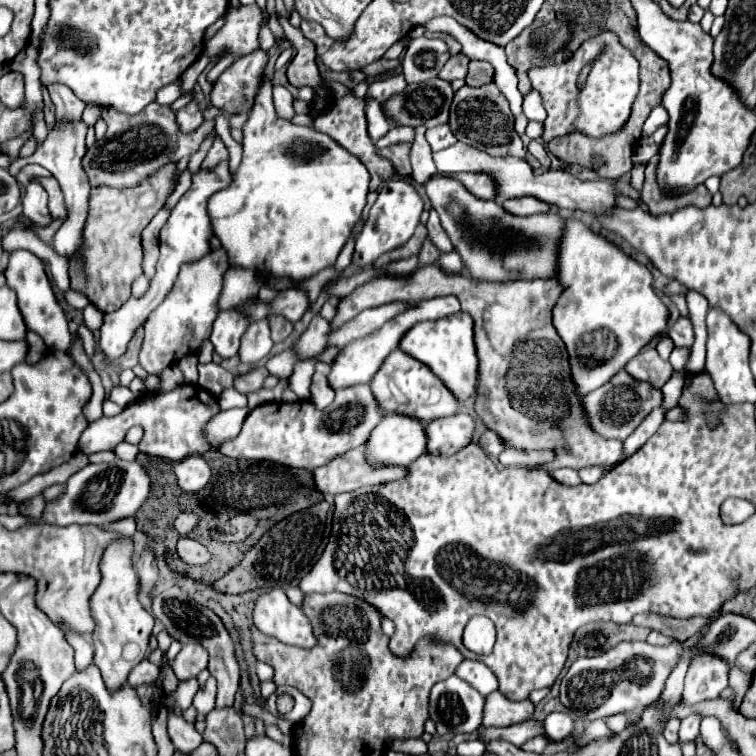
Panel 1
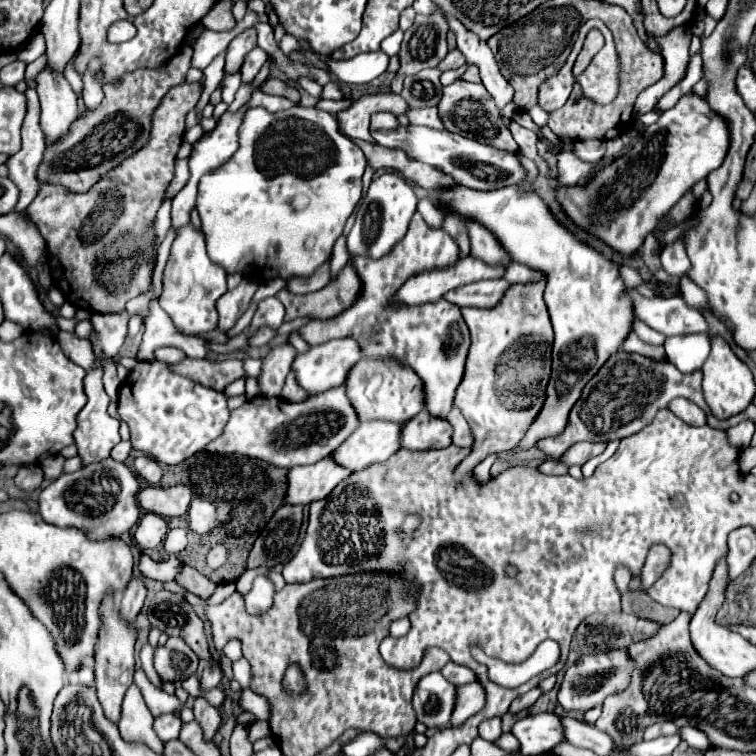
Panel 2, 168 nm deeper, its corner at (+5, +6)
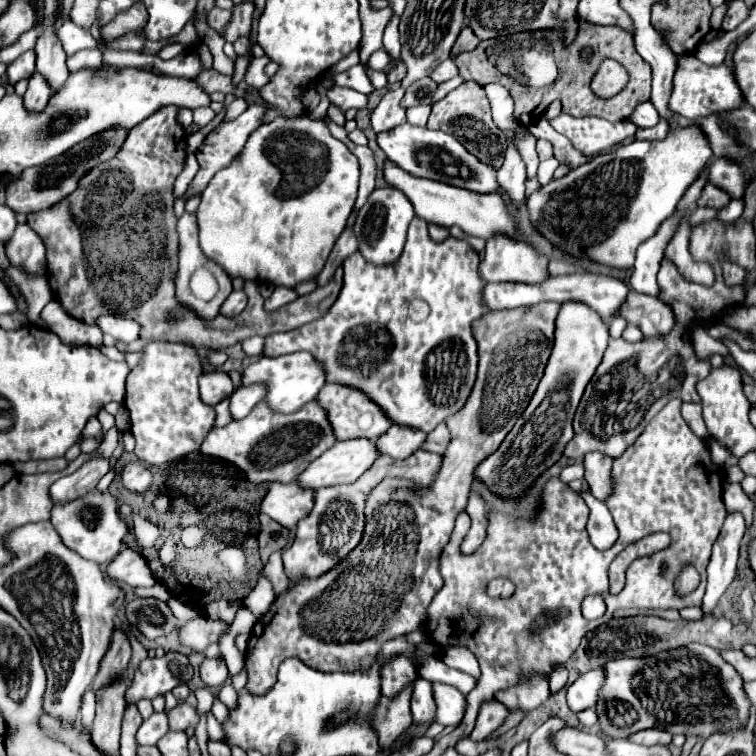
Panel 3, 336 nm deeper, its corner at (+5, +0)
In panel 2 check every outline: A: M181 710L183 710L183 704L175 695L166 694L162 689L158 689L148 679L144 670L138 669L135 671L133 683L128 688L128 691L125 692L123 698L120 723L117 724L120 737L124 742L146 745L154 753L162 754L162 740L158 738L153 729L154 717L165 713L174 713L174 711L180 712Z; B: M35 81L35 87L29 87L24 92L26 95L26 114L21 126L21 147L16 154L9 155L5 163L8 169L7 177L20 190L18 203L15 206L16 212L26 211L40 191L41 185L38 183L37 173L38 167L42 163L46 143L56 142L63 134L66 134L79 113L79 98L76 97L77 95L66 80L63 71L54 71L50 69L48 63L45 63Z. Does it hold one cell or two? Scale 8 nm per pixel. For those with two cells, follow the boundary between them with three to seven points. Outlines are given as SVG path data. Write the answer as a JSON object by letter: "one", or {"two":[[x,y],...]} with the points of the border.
{"A":{"two":[[133,682],[143,700],[153,717]]},"B":{"two":[[35,87],[40,107],[40,127],[46,142]]}}

